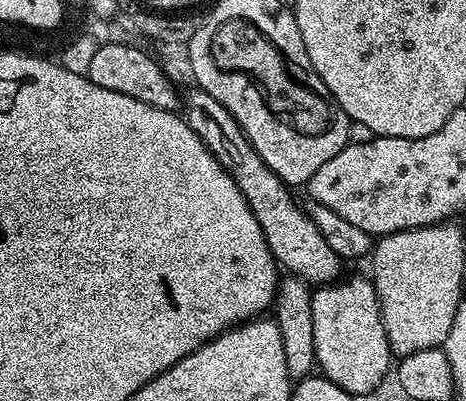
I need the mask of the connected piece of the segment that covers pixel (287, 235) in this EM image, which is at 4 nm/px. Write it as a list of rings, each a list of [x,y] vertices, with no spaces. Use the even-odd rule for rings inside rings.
[[[197,88],[191,90],[191,94],[184,98],[184,106],[187,106],[187,110],[184,110],[185,120],[202,137],[203,144],[214,153],[216,161],[225,166],[234,177],[234,183],[240,188],[244,200],[250,205],[250,211],[256,216],[264,232],[264,240],[274,254],[275,263],[283,271],[293,272],[310,284],[333,284],[339,281],[343,273],[343,259],[332,252],[332,244],[324,240],[320,228],[316,228],[309,213],[298,207],[297,200],[290,195],[293,194],[291,187],[282,182],[280,176],[276,176],[276,172],[272,172],[272,168],[264,164],[264,160],[260,160],[234,117],[212,95]]]

